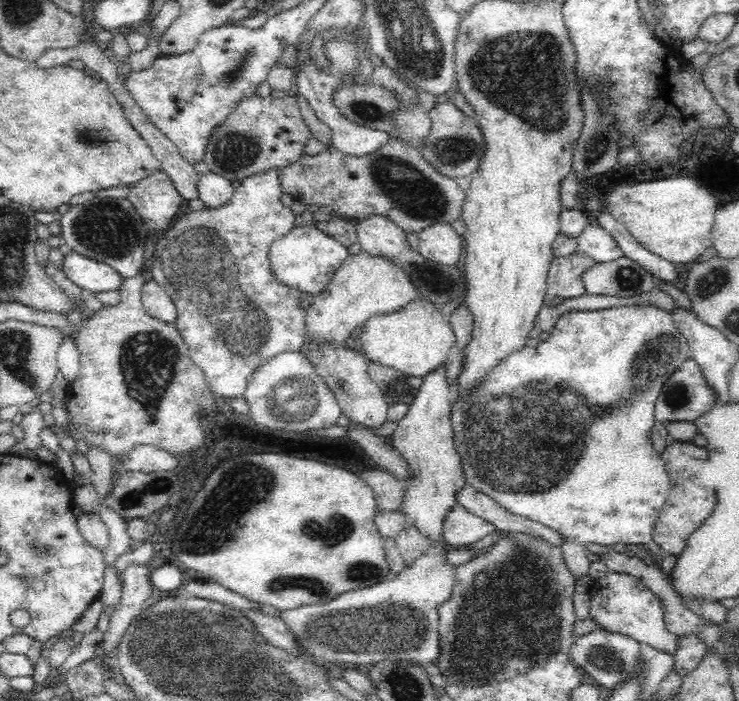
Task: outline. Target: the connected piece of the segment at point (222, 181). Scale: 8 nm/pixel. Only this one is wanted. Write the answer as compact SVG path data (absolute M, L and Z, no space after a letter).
M210 171L199 175L197 185L198 199L204 203L205 208L224 206L233 198L235 191L231 181Z

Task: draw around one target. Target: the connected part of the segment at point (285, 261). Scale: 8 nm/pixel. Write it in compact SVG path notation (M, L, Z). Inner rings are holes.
M296 224L296 228L271 244L268 257L280 284L312 296L326 288L334 273L349 257L349 253L344 245L338 244L336 240L332 240L332 236L326 236L313 225L298 228Z

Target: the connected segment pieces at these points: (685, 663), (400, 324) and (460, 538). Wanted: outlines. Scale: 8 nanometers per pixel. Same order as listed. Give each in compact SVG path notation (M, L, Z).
M698 634L684 635L673 654L673 668L681 678L686 678L702 662L706 653L705 642Z
M420 299L392 314L368 318L356 332L361 336L365 358L408 376L425 377L447 362L450 348L455 345L454 331L434 303Z
M456 504L442 522L443 539L449 551L468 546L495 532L494 525Z

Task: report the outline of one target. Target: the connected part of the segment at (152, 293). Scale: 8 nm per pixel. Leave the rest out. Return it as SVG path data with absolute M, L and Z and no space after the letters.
M153 278L144 282L141 289L142 304L146 312L158 320L174 323L176 307L172 299L167 296L167 292Z

